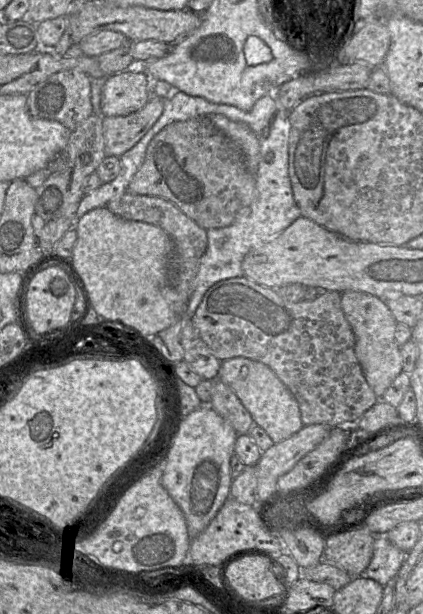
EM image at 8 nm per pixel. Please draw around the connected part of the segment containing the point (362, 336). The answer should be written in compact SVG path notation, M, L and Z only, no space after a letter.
M361 291L341 293L341 308L354 335L354 353L365 381L381 398L393 380L402 372L402 358L395 341L396 320L378 297Z

